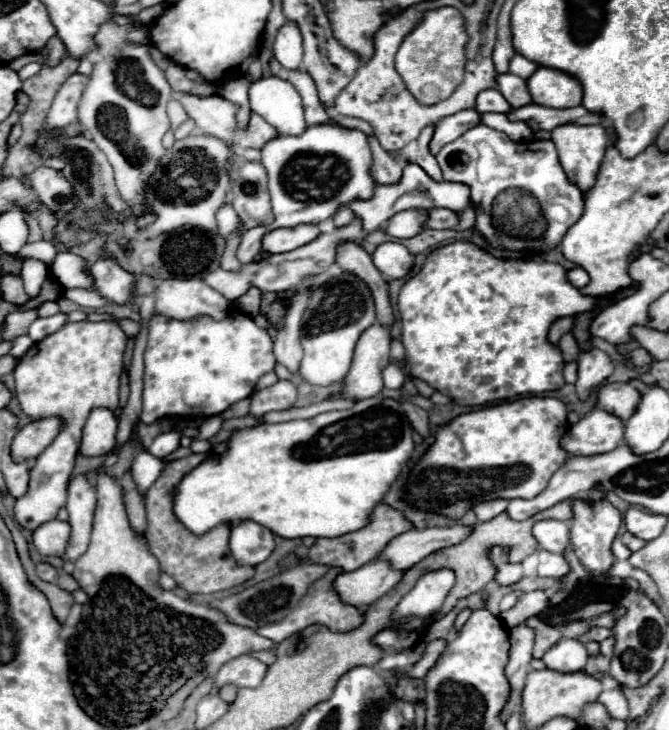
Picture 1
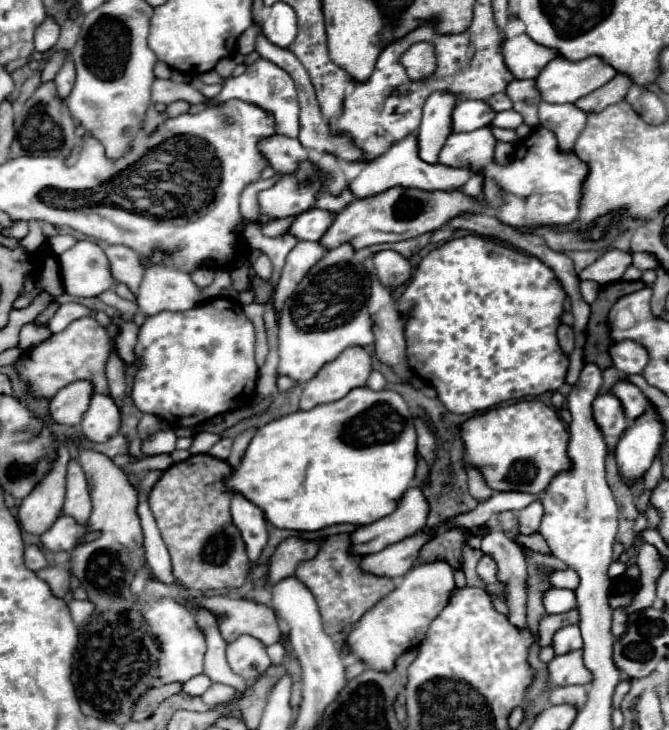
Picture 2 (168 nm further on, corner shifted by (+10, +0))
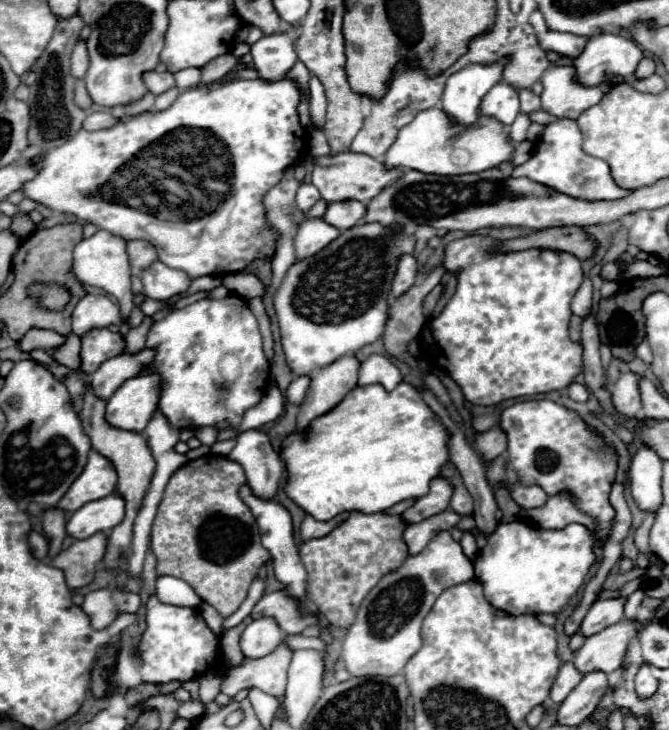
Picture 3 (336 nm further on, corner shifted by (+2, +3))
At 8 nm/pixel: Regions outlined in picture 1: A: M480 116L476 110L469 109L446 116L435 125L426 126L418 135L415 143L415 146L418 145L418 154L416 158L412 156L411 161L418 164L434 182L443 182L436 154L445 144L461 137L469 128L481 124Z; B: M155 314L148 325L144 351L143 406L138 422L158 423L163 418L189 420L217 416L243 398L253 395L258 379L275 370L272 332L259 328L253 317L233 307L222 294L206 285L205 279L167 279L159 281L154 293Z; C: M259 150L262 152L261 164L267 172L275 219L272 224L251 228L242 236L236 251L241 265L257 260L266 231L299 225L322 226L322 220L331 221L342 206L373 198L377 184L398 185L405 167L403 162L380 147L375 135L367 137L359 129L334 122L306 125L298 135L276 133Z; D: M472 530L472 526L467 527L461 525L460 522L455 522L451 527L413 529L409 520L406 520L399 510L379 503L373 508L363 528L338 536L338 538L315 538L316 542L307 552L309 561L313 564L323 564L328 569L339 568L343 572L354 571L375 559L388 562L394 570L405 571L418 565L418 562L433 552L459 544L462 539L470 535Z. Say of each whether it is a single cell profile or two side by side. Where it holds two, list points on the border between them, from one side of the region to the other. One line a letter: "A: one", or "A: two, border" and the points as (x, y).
A: two, border (434, 125), (433, 131), (430, 134), (428, 148), (435, 157)
B: two, border (232, 308), (228, 315), (220, 320), (200, 316), (181, 321), (155, 313)
C: two, border (368, 137), (367, 142), (372, 159), (371, 173), (377, 183)
D: two, border (412, 529), (409, 528), (398, 533), (379, 552), (377, 558)

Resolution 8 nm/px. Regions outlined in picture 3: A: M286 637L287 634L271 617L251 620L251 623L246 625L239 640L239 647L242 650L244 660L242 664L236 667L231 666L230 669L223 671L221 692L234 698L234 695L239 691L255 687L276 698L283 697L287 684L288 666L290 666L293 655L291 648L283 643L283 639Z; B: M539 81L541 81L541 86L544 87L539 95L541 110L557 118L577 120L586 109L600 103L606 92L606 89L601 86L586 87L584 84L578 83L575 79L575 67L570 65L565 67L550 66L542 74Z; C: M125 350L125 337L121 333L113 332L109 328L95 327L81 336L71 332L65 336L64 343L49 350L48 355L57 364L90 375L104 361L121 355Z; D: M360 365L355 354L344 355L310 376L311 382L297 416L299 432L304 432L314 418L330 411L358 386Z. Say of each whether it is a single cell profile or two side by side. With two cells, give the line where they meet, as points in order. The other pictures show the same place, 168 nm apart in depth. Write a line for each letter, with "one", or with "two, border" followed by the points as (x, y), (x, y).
A: two, border (282, 643), (260, 658), (244, 659)
B: one
C: two, border (80, 336), (78, 353), (78, 370)
D: one

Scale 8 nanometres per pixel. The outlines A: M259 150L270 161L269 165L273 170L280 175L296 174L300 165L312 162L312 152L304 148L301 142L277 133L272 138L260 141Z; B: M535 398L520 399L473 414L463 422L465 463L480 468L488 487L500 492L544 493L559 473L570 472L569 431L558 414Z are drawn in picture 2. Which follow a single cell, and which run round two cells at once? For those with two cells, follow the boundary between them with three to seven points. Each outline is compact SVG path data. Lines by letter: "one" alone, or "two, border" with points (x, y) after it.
A: one
B: one

